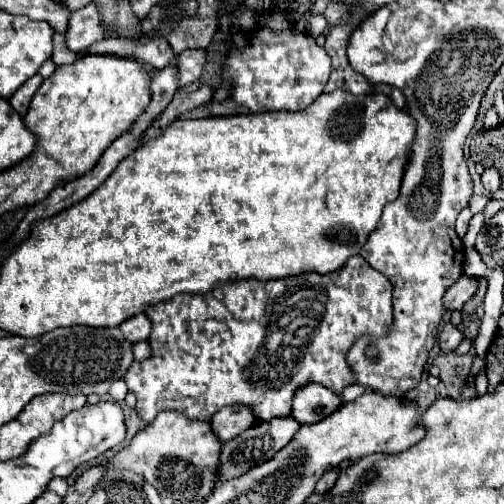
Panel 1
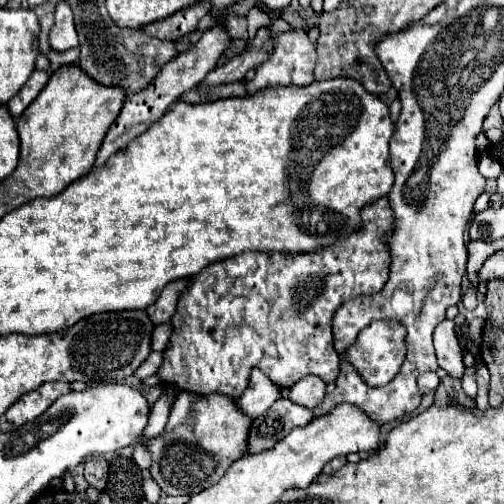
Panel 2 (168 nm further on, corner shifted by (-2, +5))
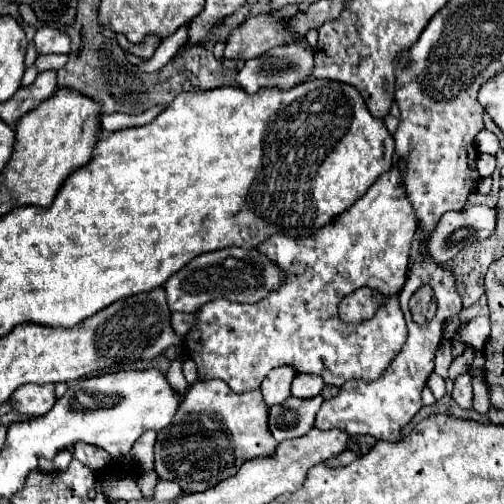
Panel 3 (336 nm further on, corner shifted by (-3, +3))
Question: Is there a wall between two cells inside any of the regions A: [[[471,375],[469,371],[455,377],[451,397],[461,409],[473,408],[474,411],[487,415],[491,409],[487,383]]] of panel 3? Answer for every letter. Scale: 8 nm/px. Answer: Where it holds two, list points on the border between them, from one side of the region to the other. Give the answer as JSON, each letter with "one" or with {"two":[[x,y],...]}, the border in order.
{"A":{"two":[[473,378],[471,381],[473,407]]}}

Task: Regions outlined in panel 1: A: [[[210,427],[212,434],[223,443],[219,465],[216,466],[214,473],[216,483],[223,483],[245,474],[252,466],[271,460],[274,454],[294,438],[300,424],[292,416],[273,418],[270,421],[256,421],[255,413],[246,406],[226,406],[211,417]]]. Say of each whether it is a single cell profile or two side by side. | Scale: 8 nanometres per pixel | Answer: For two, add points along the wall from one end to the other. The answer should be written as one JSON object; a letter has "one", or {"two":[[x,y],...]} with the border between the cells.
{"A":{"two":[[256,422],[239,433],[223,443]]}}

